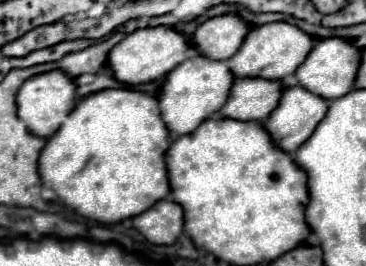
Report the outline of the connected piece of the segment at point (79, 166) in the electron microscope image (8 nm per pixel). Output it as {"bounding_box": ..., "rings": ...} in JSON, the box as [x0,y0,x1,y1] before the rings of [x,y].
{"bounding_box":[40,90,170,224],"rings":[[[102,90],[82,98],[72,114],[62,122],[60,130],[48,138],[40,152],[40,180],[46,188],[54,190],[58,201],[84,218],[100,224],[116,224],[144,210],[152,208],[158,200],[170,194],[164,152],[170,146],[168,128],[162,122],[158,100],[138,90]]]}

